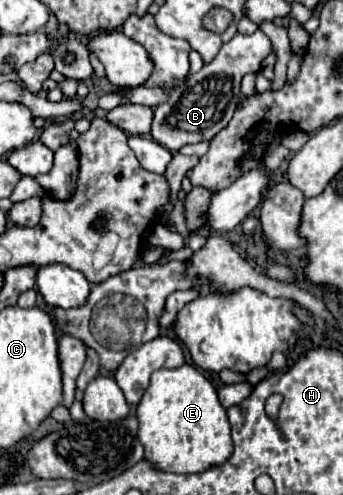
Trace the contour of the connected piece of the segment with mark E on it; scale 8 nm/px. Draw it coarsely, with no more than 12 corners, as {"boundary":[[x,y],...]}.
{"boundary":[[191,364],[137,404],[145,460],[203,472],[233,450],[227,410]]}

